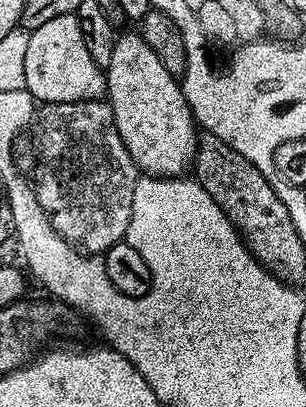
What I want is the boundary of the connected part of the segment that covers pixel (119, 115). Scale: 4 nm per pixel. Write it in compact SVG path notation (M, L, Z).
M131 31L116 36L113 59L105 67L106 100L113 111L117 131L139 169L149 177L182 177L192 168L197 122L191 113L183 86L165 66L161 59L149 51L149 43Z

